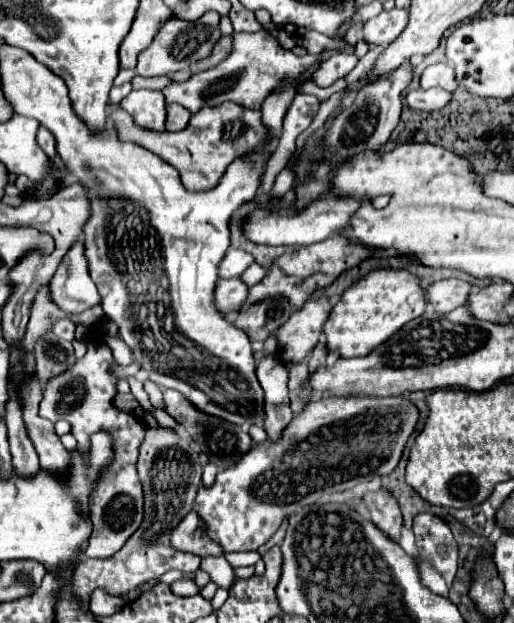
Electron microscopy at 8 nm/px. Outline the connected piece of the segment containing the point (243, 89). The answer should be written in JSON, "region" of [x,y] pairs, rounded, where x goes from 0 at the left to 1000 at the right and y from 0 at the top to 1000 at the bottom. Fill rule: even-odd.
{"region":[[[519,50],[500,53],[453,53],[453,79],[438,98],[422,108],[403,111],[395,117],[372,120],[360,133],[333,133],[317,143],[325,165],[348,165],[372,181],[383,181],[395,172],[430,169],[434,162],[453,162],[477,175],[508,175],[512,162],[554,130],[578,130],[613,98],[634,96],[656,79],[640,79],[619,88],[597,87],[588,91],[570,88],[566,82],[551,79]]]}

